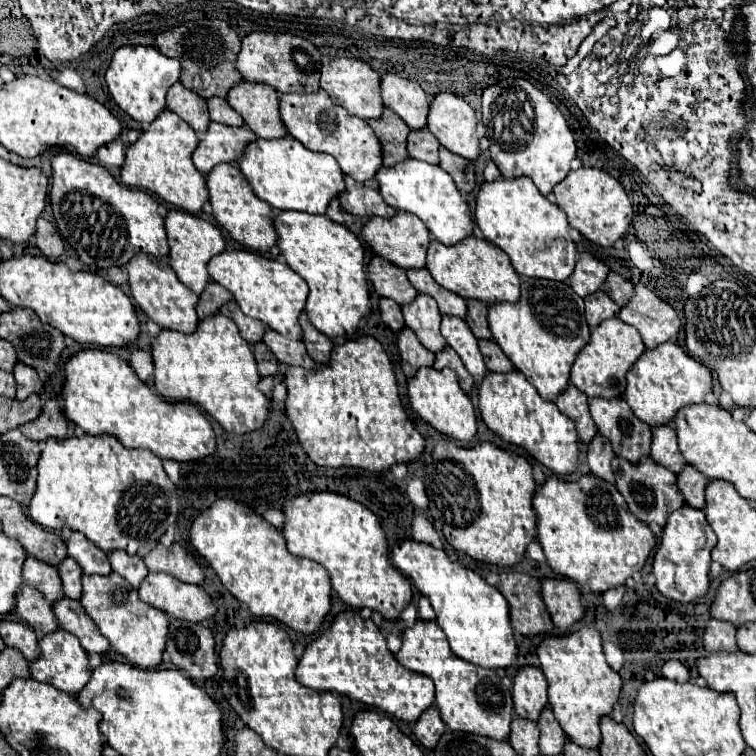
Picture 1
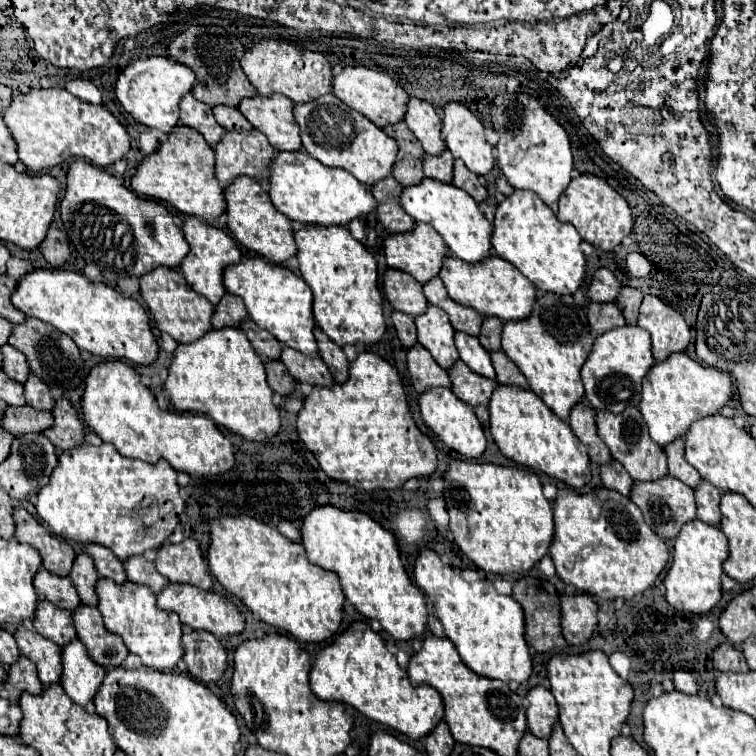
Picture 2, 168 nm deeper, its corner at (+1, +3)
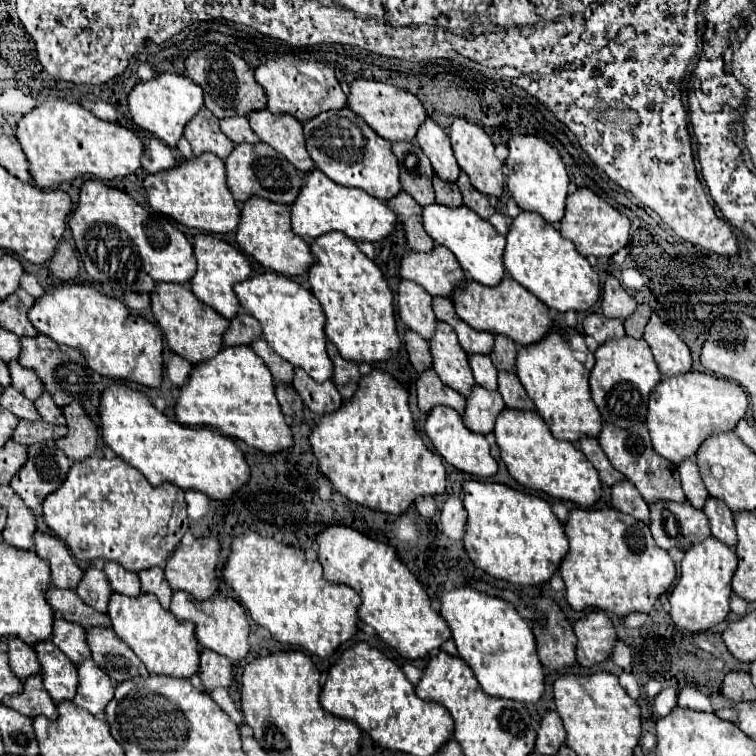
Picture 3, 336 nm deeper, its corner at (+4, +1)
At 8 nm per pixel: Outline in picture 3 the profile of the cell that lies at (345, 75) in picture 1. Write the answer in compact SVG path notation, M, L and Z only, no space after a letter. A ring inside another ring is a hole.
M355 80L351 84L351 94L347 98L347 106L359 114L381 138L389 142L413 142L417 136L419 126L427 120L427 112L417 96L411 92L405 92L397 86L385 84L385 82L373 82L373 80Z

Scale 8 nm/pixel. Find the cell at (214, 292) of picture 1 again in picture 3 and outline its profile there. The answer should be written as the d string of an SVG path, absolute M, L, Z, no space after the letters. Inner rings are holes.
M237 314L225 334L225 346L249 346L261 338L261 324L251 314Z

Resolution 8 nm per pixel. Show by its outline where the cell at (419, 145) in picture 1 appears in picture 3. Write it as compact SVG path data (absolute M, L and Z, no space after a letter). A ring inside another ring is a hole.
M433 176L433 188L435 188L435 196L437 196L439 204L443 204L443 206L463 206L461 192L455 184L443 182L439 176Z

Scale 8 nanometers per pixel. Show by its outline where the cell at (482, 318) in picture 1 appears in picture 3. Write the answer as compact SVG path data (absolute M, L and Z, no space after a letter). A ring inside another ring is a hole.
M495 338L495 350L491 352L491 360L495 368L501 372L515 372L515 354L517 346L509 338Z

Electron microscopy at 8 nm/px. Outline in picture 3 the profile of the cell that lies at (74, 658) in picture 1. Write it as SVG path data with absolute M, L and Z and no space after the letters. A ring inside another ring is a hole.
M87 660L77 666L79 670L79 690L75 696L75 706L95 714L101 714L115 694L115 684L111 678L93 662Z

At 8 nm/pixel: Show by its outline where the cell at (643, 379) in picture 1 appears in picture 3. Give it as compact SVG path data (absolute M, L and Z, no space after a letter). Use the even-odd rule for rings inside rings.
M683 374L679 378L665 378L649 398L647 428L653 448L671 464L681 464L695 456L703 440L719 432L731 432L749 408L747 392L731 380L721 380L709 374Z

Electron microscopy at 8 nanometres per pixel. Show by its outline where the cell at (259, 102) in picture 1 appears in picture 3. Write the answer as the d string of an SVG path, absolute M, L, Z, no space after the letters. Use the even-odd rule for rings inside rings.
M259 110L249 114L249 122L261 142L279 150L301 172L311 172L315 168L315 162L307 154L303 126L299 120L291 116L275 116L269 110Z

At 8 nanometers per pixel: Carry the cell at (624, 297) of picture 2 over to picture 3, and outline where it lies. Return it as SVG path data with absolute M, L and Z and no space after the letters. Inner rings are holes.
M639 304L637 312L631 318L625 320L625 332L627 332L627 336L641 338L643 330L645 330L645 324L649 322L649 318L651 318L651 308L647 304Z

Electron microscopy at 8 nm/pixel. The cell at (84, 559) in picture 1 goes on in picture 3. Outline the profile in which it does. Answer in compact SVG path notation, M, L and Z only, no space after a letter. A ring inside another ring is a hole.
M107 562L105 564L105 574L113 586L115 592L125 594L125 596L139 596L141 590L141 582L139 582L139 574L125 570L121 564L115 562Z

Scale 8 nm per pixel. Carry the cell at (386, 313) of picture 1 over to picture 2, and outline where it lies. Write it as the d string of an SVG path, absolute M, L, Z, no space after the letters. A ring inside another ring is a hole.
M394 310L394 312L392 312L392 324L394 324L394 328L396 328L396 334L398 334L400 342L402 342L406 348L410 348L410 346L416 344L414 320L412 320L408 314Z

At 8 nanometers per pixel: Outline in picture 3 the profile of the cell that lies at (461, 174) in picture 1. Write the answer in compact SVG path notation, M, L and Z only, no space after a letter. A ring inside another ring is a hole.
M461 172L459 180L457 180L457 186L459 186L461 194L463 194L463 202L465 202L465 206L467 206L467 208L475 210L483 220L489 220L489 218L493 216L493 212L495 212L495 210L493 210L493 206L491 206L489 198L487 198L485 194L479 194L479 192L471 186L471 182L469 182L467 174L463 174L463 172Z

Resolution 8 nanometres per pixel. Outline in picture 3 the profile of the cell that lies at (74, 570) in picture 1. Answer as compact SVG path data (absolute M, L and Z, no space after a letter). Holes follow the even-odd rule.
M89 568L85 574L83 574L83 580L81 584L77 586L75 590L79 594L79 598L89 604L91 608L99 610L99 612L107 612L107 604L109 604L109 598L113 594L113 588L107 580L107 576L97 570L97 568Z

